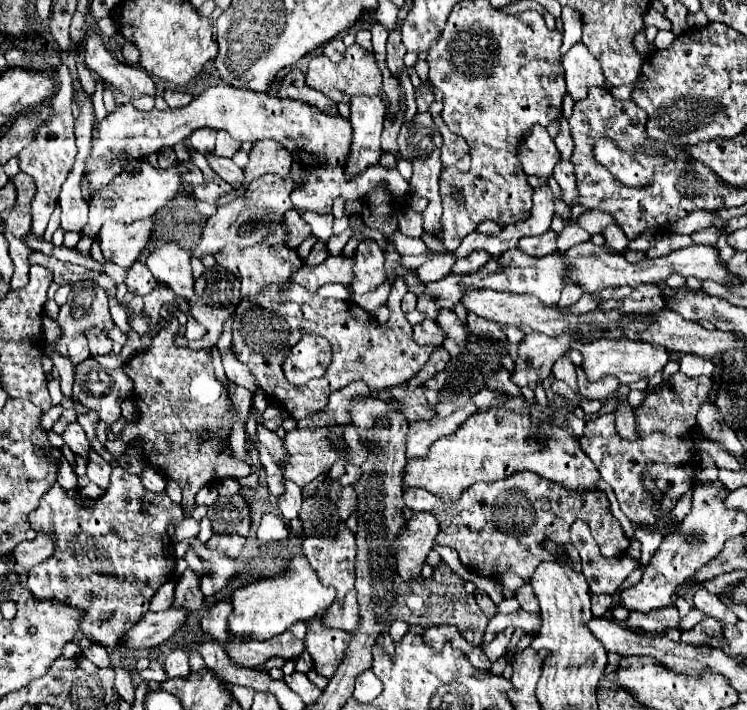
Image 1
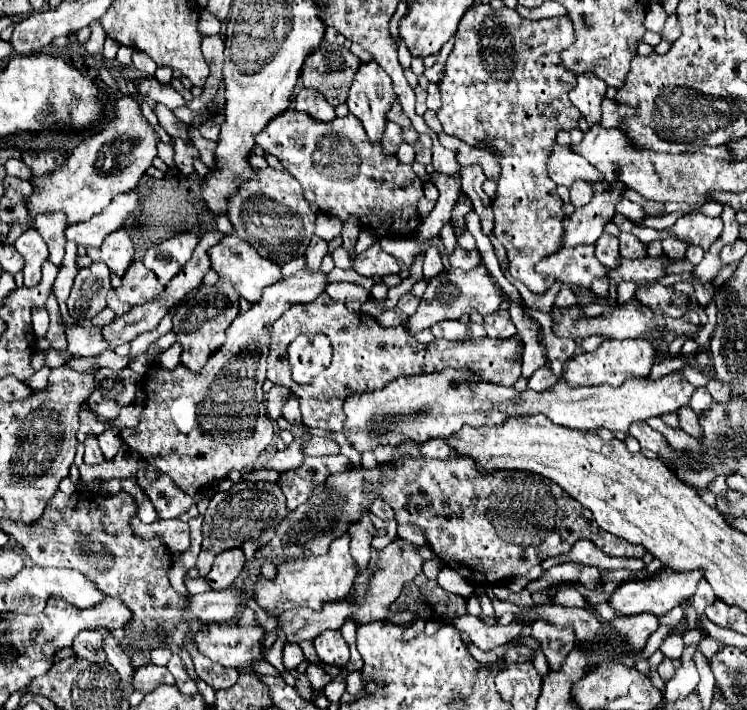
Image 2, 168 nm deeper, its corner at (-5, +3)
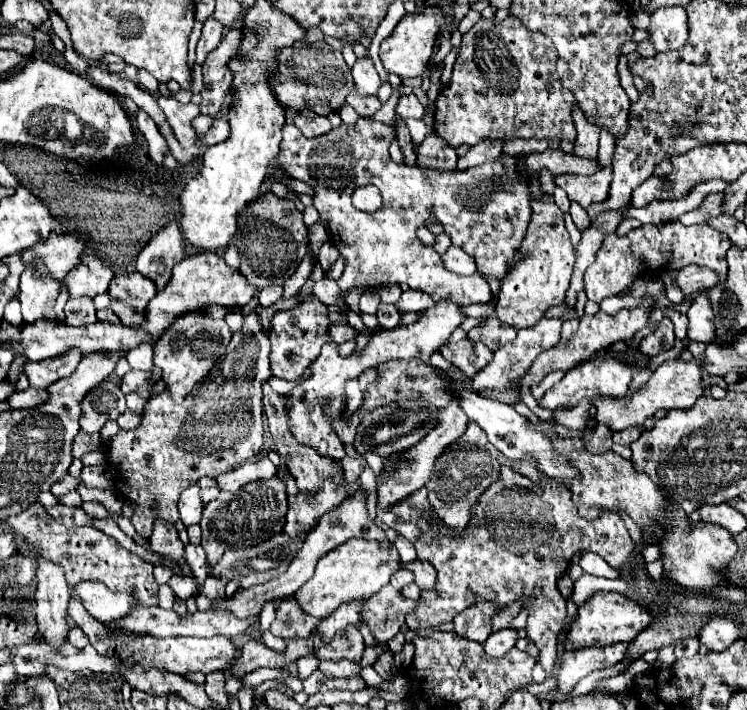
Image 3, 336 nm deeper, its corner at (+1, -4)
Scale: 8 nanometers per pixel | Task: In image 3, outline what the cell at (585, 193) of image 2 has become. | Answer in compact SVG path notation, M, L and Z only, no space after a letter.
M571 203L571 211L569 211L569 213L571 213L573 223L577 225L577 229L579 229L579 231L583 231L583 229L587 229L587 227L591 225L587 211L585 211L579 203Z

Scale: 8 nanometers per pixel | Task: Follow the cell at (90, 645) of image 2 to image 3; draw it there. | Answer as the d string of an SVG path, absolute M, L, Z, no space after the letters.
M73 627L73 629L69 631L69 635L67 635L67 641L69 641L73 647L83 649L83 647L89 643L89 637L87 637L79 627Z

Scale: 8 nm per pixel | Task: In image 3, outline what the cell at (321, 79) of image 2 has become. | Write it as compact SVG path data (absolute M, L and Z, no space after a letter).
M303 39L301 43L281 51L279 73L273 77L273 91L283 107L291 107L293 111L313 109L319 115L329 115L345 105L347 95L353 91L353 77L339 51L325 41L309 43Z

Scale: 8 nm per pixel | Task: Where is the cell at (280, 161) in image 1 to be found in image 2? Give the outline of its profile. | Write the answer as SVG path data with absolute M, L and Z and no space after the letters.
M271 166L265 170L255 168L253 178L245 180L239 192L229 198L229 220L235 234L259 250L259 256L283 266L285 262L305 254L315 234L315 214L303 196L301 184L289 172Z

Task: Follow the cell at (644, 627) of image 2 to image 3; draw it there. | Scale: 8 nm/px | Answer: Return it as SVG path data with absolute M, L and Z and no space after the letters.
M629 641L629 643L613 643L613 645L605 645L605 647L579 647L575 651L565 651L563 657L561 657L561 665L559 665L559 675L557 675L557 681L559 683L557 683L557 689L561 693L569 693L575 687L575 683L581 677L589 675L591 671L613 667L615 663L623 661L623 657L625 657L625 653L627 653L627 649L629 649L631 643L633 641Z

